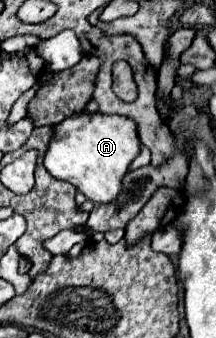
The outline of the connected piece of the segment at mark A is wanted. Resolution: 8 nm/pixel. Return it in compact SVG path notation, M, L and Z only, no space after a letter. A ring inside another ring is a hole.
M81 111L55 127L43 165L59 181L77 187L93 203L111 203L121 193L121 179L139 153L135 123L123 115Z

